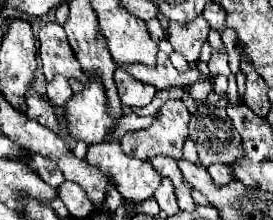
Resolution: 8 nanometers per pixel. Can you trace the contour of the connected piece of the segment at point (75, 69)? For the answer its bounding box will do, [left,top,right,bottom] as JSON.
[38,22,84,82]

